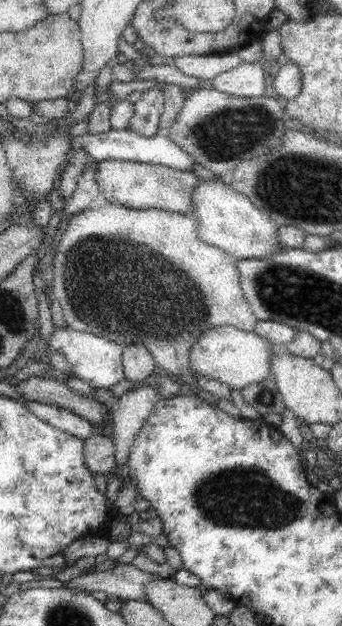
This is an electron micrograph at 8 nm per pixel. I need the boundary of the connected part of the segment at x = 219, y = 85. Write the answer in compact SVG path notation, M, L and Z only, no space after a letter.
M241 62L240 66L218 74L212 79L212 86L222 94L236 98L254 98L263 95L264 70L260 63Z

